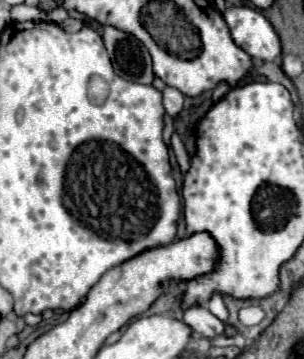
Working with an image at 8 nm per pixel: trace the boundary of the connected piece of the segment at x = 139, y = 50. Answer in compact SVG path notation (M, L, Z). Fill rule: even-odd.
M105 26L103 28L103 42L109 52L109 58L113 62L115 72L137 84L151 84L153 82L153 68L151 68L151 56L149 52L141 46L139 40L133 36L113 28Z

